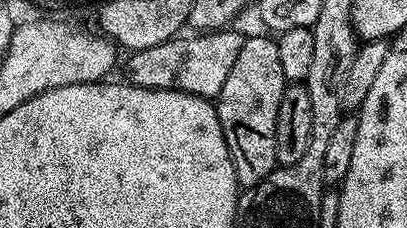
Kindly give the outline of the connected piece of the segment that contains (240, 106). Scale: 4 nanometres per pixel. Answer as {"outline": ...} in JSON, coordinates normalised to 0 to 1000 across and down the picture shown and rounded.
{"outline":[[[612,149],[602,167],[592,232],[526,452],[580,746],[580,798],[600,829],[636,811],[683,728],[676,689],[676,570],[703,351],[693,320],[693,263],[683,250],[678,171],[649,154]]]}

